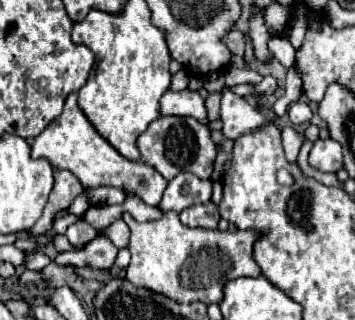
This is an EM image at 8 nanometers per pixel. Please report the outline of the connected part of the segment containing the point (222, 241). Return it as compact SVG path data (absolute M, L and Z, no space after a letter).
M175 211L163 213L157 221L137 223L129 213L123 213L123 221L131 229L131 263L127 267L127 279L135 287L143 287L161 293L177 303L219 303L223 297L223 285L237 277L257 277L261 269L251 257L255 231L219 231L219 229L191 229L179 221Z

